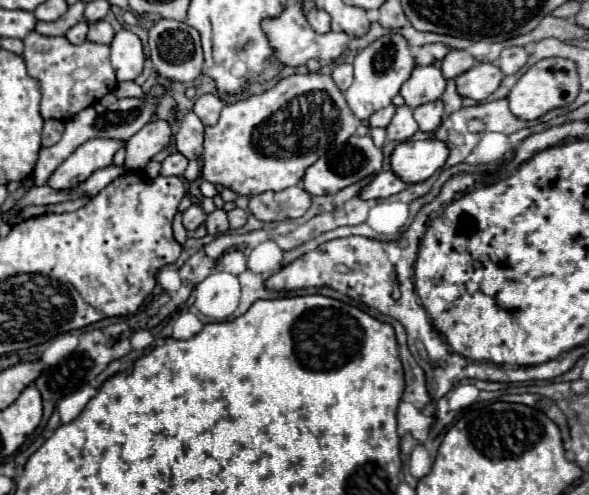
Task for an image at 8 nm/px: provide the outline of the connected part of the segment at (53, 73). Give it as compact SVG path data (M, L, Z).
M31 32L25 40L25 66L27 74L35 78L41 86L41 116L69 120L83 108L99 102L105 94L113 92L117 86L115 72L109 64L109 46L83 42L73 46L65 36L47 38Z

